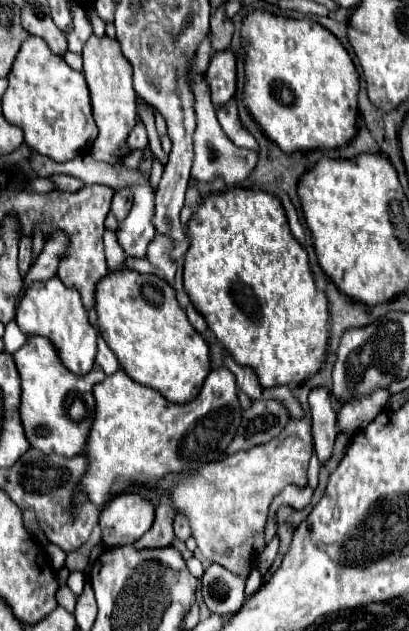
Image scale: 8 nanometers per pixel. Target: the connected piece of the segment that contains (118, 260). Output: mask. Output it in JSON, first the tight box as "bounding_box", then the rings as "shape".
{"bounding_box":[104,231,124,271],"shape":[[[104,231],[104,251],[106,251],[106,263],[110,271],[118,271],[124,269],[124,253],[122,247],[118,245],[114,231]]]}

